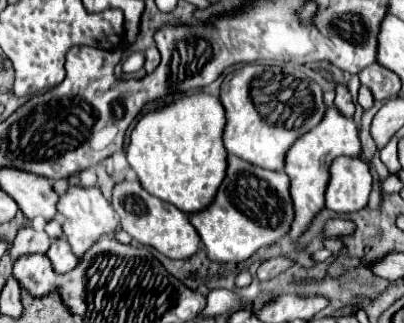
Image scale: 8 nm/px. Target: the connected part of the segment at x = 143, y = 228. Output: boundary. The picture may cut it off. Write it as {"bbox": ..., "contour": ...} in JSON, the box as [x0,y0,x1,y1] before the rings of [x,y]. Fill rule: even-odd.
{"bbox":[111,179,199,259],"contour":[[[137,179],[133,181],[119,181],[113,187],[111,205],[121,219],[121,229],[127,231],[135,241],[143,245],[151,245],[159,253],[167,255],[169,259],[187,259],[199,249],[199,235],[191,227],[187,215],[179,211],[175,205],[165,203],[153,195],[149,195]]]}

